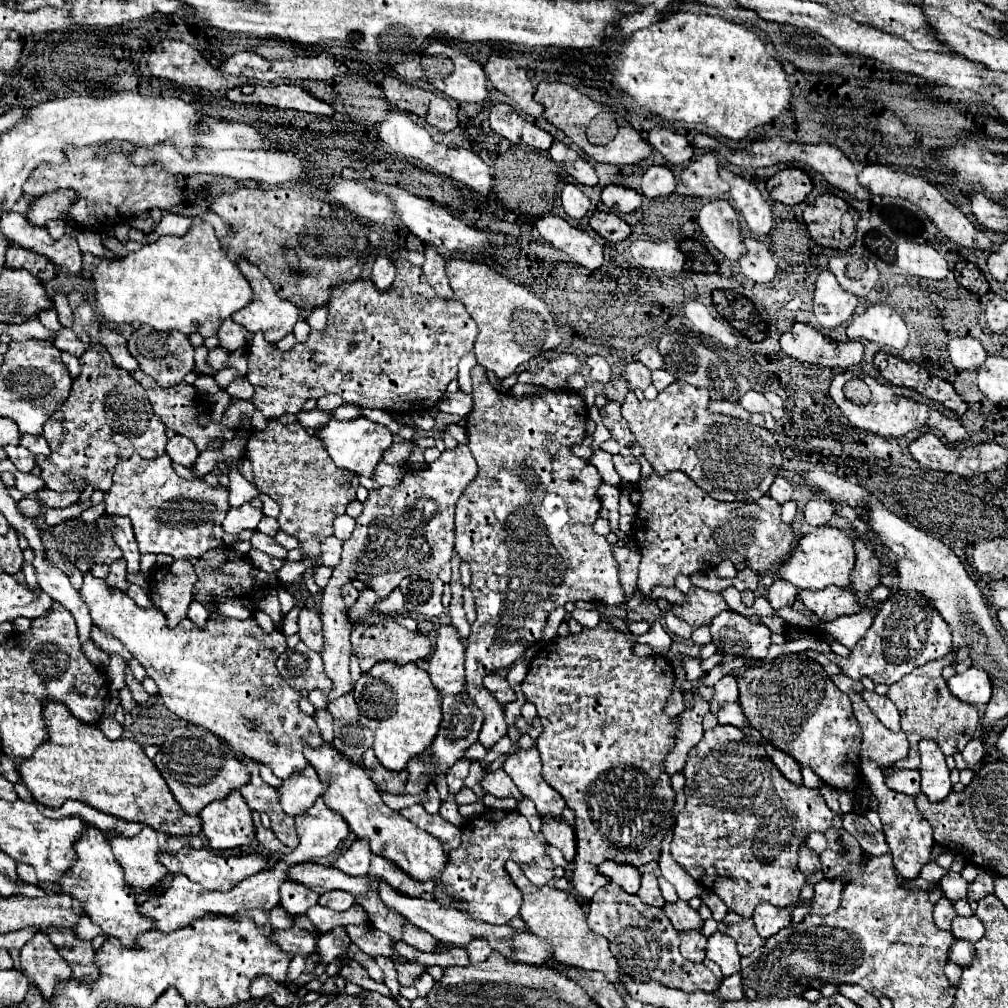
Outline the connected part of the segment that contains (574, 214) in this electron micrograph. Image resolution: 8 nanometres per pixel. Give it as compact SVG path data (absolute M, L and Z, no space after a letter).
M566 184L560 198L562 198L562 206L570 218L582 218L590 210L588 196L576 184Z

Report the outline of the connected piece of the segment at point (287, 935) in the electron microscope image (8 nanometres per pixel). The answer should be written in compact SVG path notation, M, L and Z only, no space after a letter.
M300 928L274 930L272 936L274 936L274 942L276 942L276 944L286 952L286 956L290 956L290 958L294 958L294 956L308 958L310 954L314 954L316 942L318 942L318 934L312 934L312 932L300 930Z

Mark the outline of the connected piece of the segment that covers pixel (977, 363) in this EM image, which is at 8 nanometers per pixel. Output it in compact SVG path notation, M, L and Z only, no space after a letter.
M966 336L966 338L954 338L948 344L948 354L952 364L958 370L976 370L986 362L988 352L980 344L980 340Z

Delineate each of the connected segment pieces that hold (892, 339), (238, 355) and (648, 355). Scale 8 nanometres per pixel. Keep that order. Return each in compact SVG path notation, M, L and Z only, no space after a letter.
M868 306L866 314L856 316L846 334L850 340L870 340L878 342L888 350L900 352L908 344L908 324L904 316L896 316L896 312L888 306Z
M240 348L238 350L236 350L235 352L233 352L230 355L227 367L228 368L236 368L236 370L238 370L238 372L240 372L240 376L245 376L247 373L247 353L244 352L244 348Z
M644 348L644 350L640 350L638 352L638 360L644 364L644 366L648 366L650 370L658 370L658 368L662 368L662 356L654 350L654 348Z

